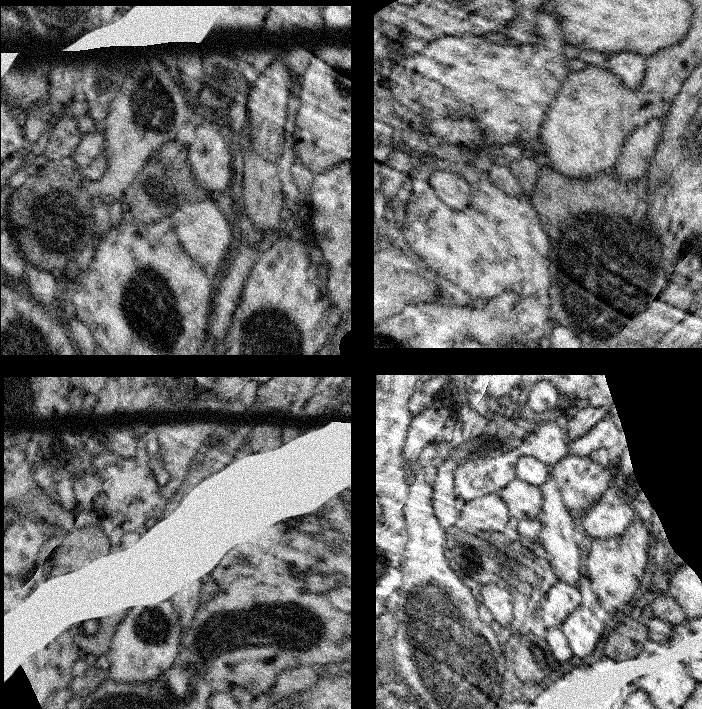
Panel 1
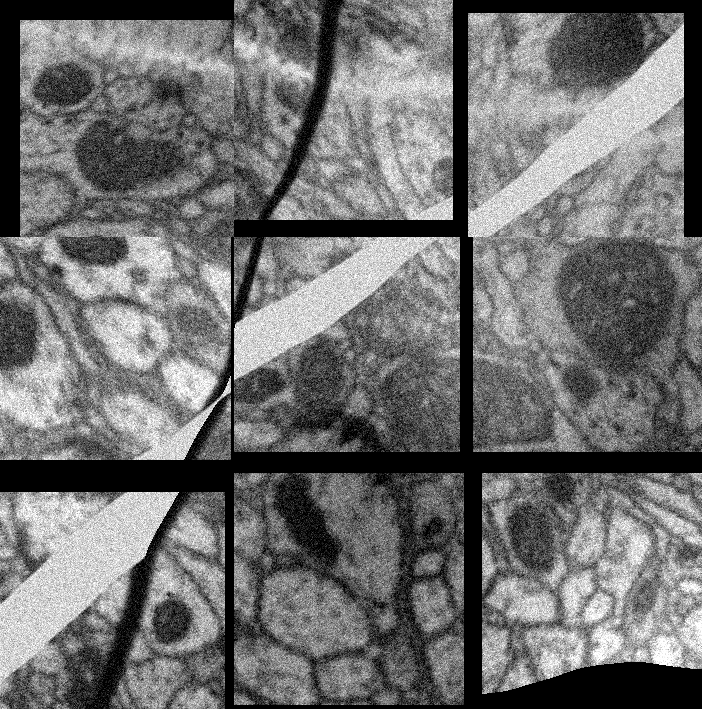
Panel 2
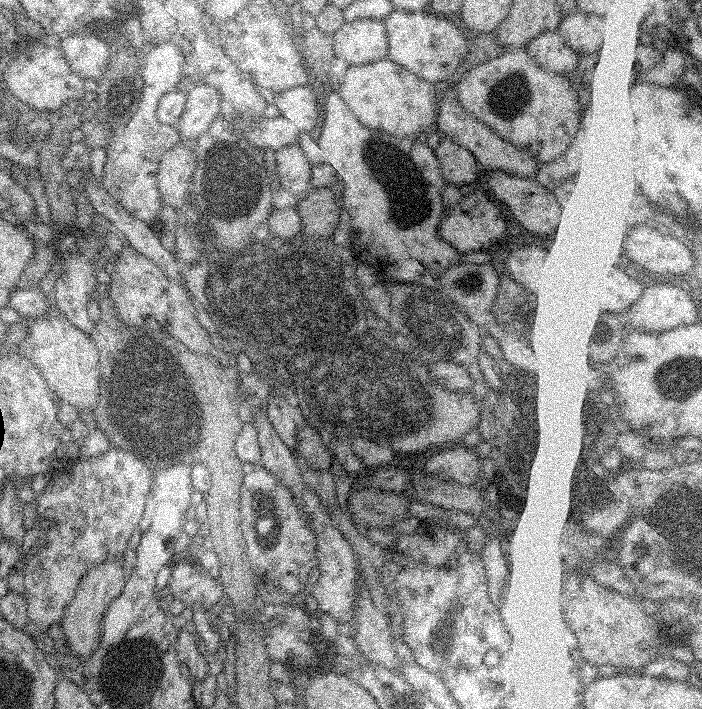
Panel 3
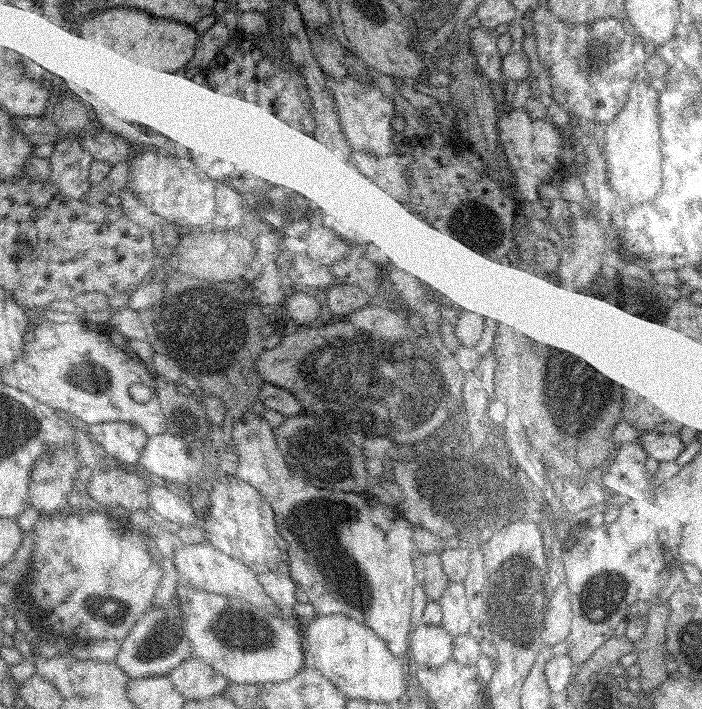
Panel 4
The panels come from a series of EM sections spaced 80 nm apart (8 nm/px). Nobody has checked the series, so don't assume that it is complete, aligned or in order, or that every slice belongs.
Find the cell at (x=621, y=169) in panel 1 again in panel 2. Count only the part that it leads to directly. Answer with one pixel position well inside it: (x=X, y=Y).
(x=696, y=403)

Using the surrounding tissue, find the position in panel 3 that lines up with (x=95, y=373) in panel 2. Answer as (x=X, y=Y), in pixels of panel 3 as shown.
(x=686, y=280)

